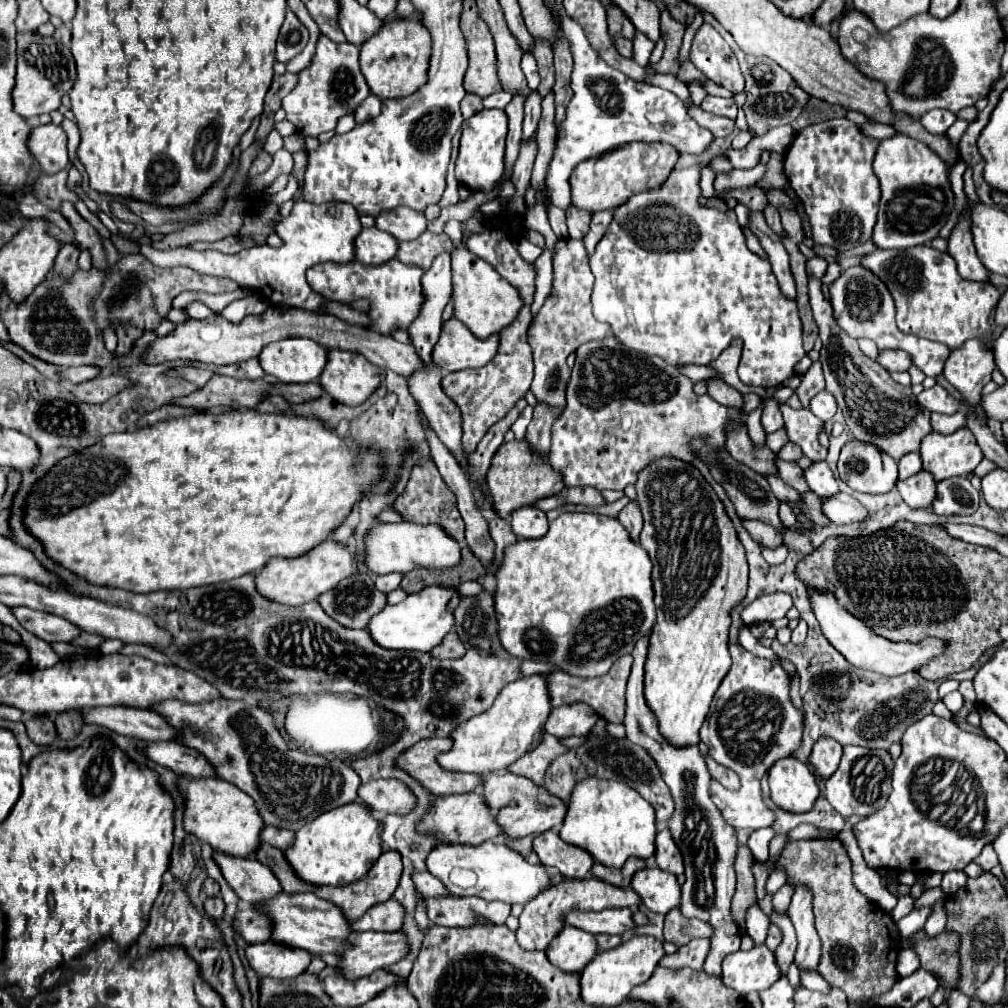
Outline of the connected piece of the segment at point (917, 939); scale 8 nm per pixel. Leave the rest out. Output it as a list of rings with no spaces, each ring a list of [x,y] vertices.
[[[920,930],[914,936],[910,936],[908,942],[912,944],[912,950],[918,954],[920,966],[942,980],[938,990],[932,994],[932,1004],[940,1006],[944,1000],[944,994],[956,988],[958,984],[958,972],[960,972],[958,932],[944,930],[942,934],[930,938],[926,936],[924,930]]]

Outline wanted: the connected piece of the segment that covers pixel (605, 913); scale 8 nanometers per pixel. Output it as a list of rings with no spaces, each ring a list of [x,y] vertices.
[[[630,908],[600,910],[600,912],[572,912],[566,916],[566,924],[582,928],[590,934],[618,934],[632,930],[636,924],[632,920]]]

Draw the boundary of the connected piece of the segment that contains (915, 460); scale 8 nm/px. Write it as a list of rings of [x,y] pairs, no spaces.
[[[910,452],[906,456],[902,456],[898,460],[898,472],[900,472],[900,480],[908,478],[908,476],[914,476],[922,470],[922,460],[920,460],[920,454],[918,452]]]

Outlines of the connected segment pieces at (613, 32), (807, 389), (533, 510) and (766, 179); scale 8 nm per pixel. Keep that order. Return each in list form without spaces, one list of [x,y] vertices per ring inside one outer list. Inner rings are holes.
[[[618,6],[608,8],[608,28],[610,28],[610,36],[612,38],[628,38],[634,40],[636,28],[630,24],[630,20],[622,14],[622,10]]]
[[[816,360],[816,362],[812,362],[810,370],[802,376],[800,386],[796,388],[796,394],[798,394],[800,402],[802,402],[802,406],[808,408],[810,400],[812,400],[812,398],[822,390],[822,388],[824,388],[824,372],[822,372],[820,362]]]
[[[524,506],[512,512],[512,530],[518,538],[542,538],[548,532],[548,518],[536,506]]]
[[[773,152],[771,153],[770,160],[767,163],[767,171],[765,175],[756,185],[761,189],[784,189],[786,182],[787,178],[783,168],[783,156]]]

